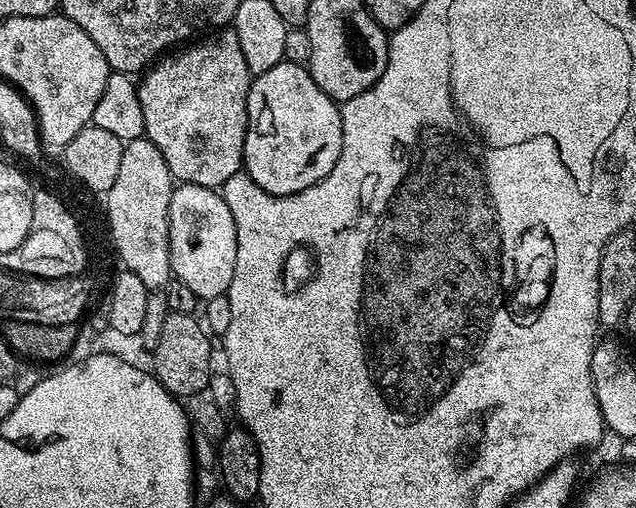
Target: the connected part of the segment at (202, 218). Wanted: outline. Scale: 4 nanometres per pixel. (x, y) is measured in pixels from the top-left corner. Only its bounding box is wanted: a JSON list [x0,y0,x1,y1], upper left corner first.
[169,183,237,301]

